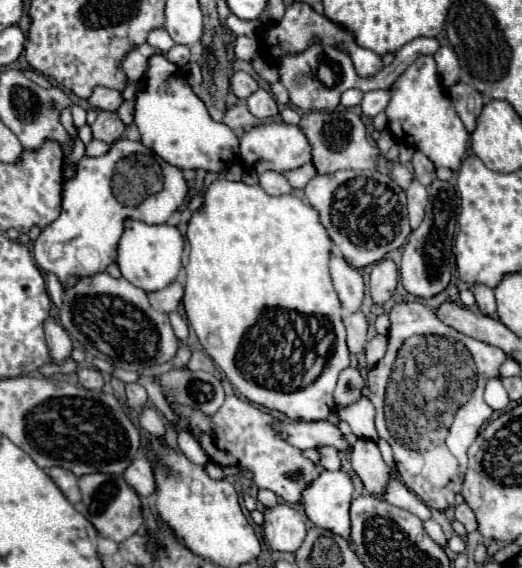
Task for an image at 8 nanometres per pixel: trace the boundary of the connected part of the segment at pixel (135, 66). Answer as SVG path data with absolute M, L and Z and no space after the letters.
M141 45L139 49L131 51L125 59L123 59L123 71L127 73L129 81L137 81L141 79L145 73L147 73L147 67L149 67L149 57L161 53L159 49L151 47L151 45Z

